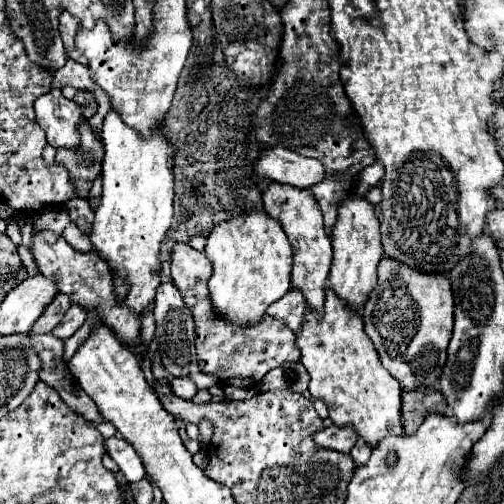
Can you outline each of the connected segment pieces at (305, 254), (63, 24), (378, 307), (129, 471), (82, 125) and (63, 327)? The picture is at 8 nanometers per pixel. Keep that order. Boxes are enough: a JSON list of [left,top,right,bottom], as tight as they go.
[[263,183,333,311],[59,11,87,65],[363,255,453,389],[105,437,145,483],[57,119,103,199],[53,305,87,341]]

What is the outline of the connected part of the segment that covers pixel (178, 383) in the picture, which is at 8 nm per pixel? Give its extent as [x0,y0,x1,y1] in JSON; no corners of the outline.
[171,377,197,401]

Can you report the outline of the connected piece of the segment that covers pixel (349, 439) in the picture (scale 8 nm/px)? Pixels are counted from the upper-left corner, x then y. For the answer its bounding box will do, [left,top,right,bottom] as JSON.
[313,427,357,453]

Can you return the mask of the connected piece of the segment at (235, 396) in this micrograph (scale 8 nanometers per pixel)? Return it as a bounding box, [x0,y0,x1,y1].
[223,387,257,401]

